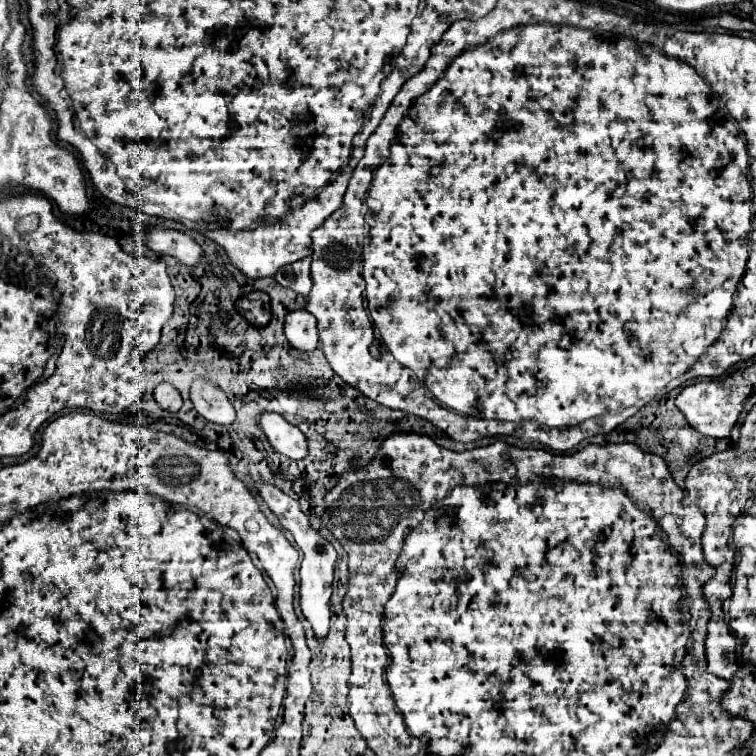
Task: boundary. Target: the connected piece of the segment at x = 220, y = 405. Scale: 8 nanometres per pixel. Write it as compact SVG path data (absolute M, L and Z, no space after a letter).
M196 380L192 384L190 398L198 414L204 416L206 420L214 424L222 424L222 426L228 426L234 422L234 416L236 416L234 406L218 386L206 380Z

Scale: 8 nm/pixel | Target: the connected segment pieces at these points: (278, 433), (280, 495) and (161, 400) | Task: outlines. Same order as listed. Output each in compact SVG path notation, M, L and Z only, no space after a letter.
M262 414L260 428L268 436L272 448L292 460L302 460L308 454L306 436L292 424L288 424L280 414Z
M258 482L258 490L260 496L264 498L264 502L268 504L268 508L278 516L282 528L286 528L294 542L298 544L298 548L302 550L302 564L300 564L300 608L304 618L312 624L314 628L314 636L316 640L324 640L328 634L328 620L330 620L330 594L332 594L332 578L334 578L334 566L336 566L336 550L332 548L330 542L326 542L316 530L312 530L308 516L300 510L298 500L286 496L282 490Z
M166 382L160 384L160 386L156 386L154 398L156 398L156 402L158 402L164 410L168 410L168 412L178 412L180 406L182 406L182 396L180 396L180 392L178 392L172 384L166 384Z

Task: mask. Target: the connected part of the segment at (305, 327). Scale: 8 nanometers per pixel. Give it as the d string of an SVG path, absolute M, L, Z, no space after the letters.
M308 310L288 312L284 320L284 334L288 342L300 352L312 352L318 346L316 318Z

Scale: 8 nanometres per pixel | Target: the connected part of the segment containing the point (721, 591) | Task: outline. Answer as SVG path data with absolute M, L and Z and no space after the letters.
M716 574L706 586L704 586L704 594L708 604L712 606L712 612L722 612L722 602L726 598L730 598L732 590L730 590L730 576L724 574Z

